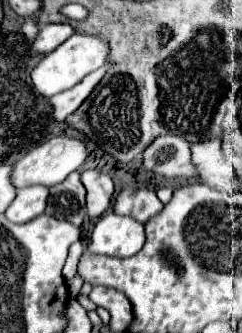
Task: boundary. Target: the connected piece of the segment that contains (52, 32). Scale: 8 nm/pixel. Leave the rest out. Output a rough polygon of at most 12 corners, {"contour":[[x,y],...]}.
{"contour":[[70,23],[42,25],[34,41],[40,53],[54,51],[72,37]]}

